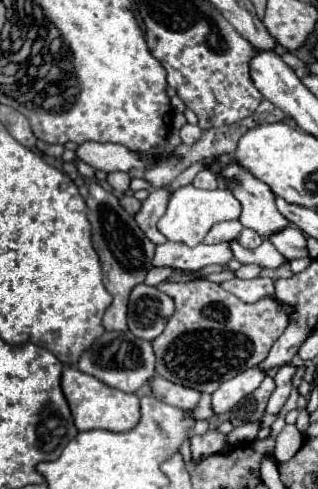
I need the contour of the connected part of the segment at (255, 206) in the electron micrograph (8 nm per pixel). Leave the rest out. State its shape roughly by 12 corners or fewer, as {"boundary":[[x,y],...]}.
{"boundary":[[244,166],[222,168],[222,184],[242,204],[240,222],[262,238],[288,220],[278,212],[274,192]]}

